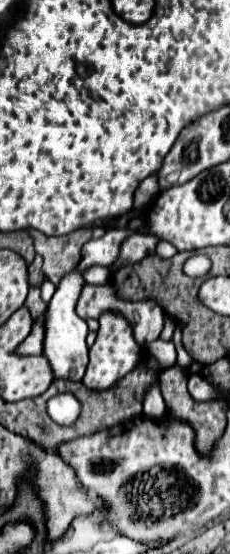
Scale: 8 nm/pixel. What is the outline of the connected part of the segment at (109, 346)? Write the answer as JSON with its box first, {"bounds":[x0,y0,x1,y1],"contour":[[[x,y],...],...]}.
{"bounds":[82,311,144,389],"contour":[[[106,311],[100,315],[100,329],[94,345],[90,347],[90,363],[82,383],[90,389],[110,389],[126,373],[134,371],[144,361],[144,349],[136,343],[132,323],[118,311]]]}

